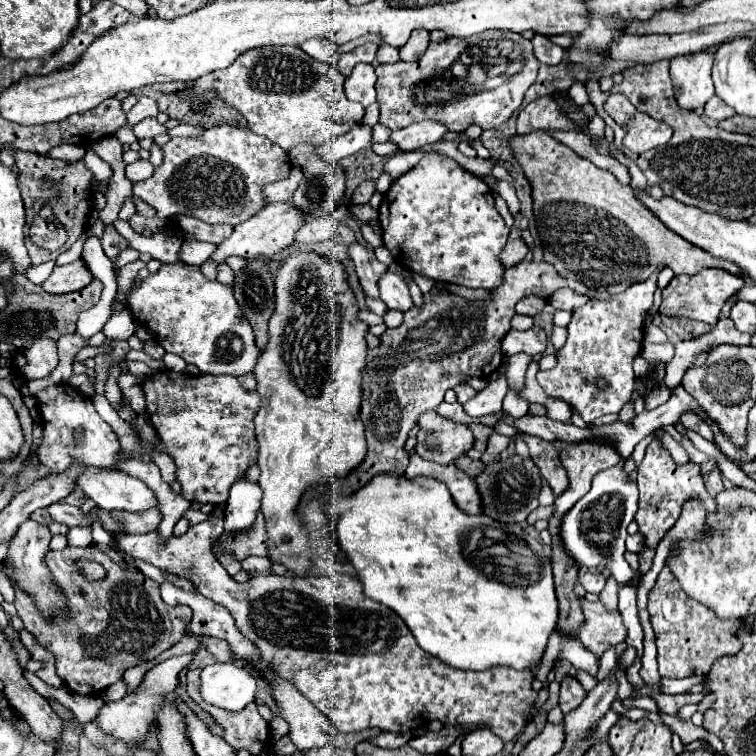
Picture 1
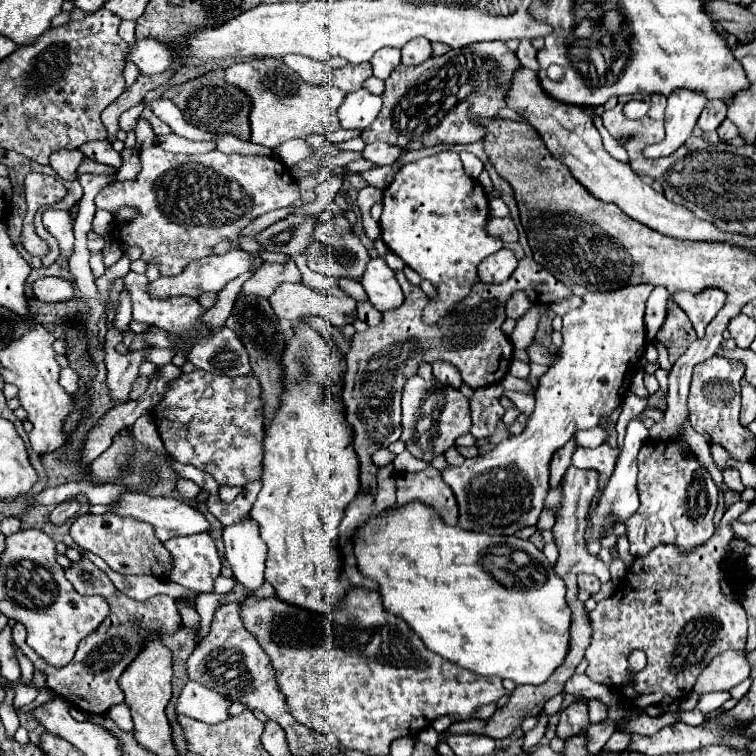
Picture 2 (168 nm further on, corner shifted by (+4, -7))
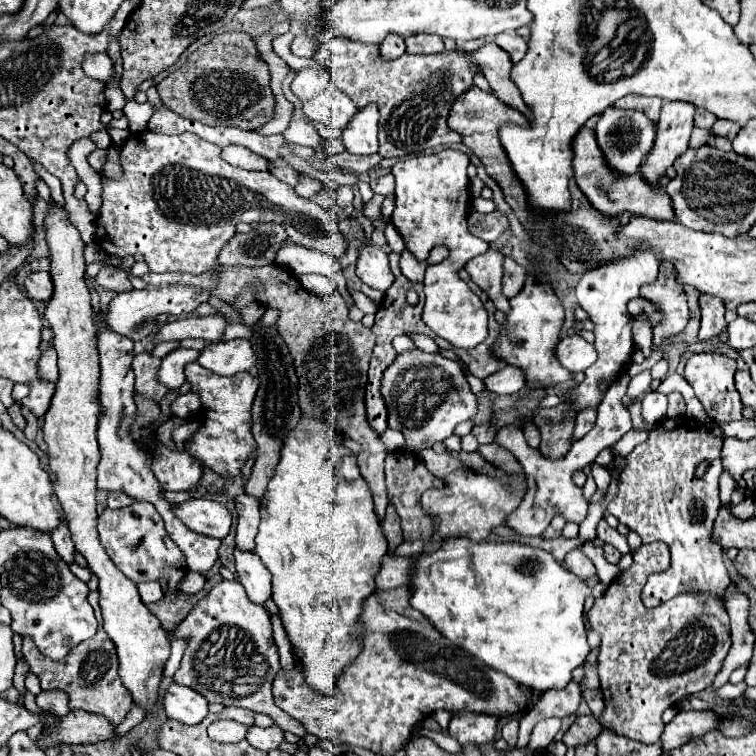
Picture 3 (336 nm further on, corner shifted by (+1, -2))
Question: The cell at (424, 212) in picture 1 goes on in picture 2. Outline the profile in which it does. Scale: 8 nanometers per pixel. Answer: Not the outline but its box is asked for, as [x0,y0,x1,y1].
[380,150,504,324]

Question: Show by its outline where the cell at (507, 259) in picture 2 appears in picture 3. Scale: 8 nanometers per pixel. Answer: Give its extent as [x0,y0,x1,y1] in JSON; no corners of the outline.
[465,249,511,313]

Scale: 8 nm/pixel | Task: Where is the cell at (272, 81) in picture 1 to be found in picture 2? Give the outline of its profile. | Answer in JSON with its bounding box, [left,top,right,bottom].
[226,58,346,148]

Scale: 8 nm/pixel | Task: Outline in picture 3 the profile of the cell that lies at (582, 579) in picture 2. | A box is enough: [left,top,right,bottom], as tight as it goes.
[565,549,597,579]

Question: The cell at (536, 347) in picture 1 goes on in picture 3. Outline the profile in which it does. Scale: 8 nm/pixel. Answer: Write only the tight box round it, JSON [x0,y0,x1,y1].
[555,337,597,373]

